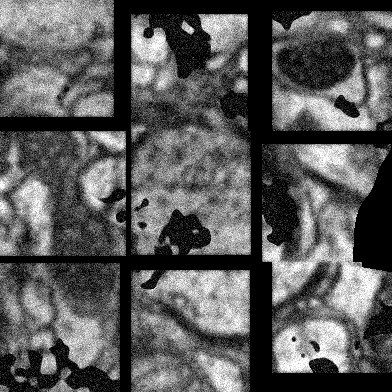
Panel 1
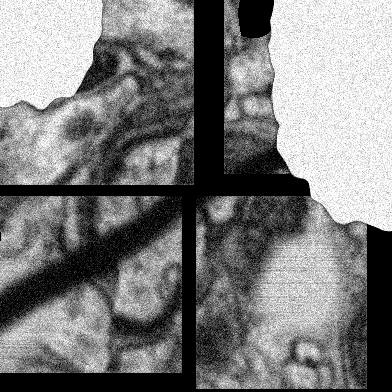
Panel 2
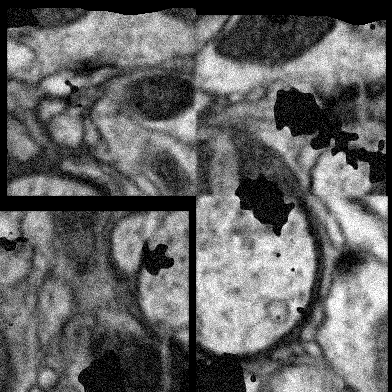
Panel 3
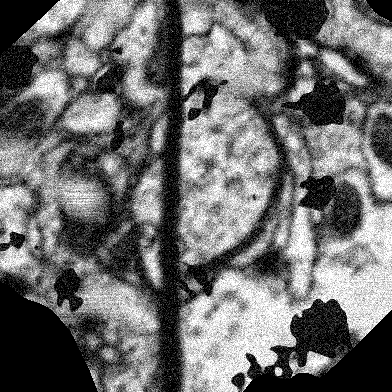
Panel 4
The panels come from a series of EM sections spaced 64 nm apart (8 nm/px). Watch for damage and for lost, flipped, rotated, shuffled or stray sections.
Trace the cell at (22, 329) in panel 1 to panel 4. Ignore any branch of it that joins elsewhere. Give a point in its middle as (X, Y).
(97, 114)

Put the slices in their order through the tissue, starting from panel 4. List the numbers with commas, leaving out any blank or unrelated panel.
4, 3, 2, 1

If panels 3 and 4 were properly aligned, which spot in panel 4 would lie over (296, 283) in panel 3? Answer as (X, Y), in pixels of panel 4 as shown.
(210, 242)

